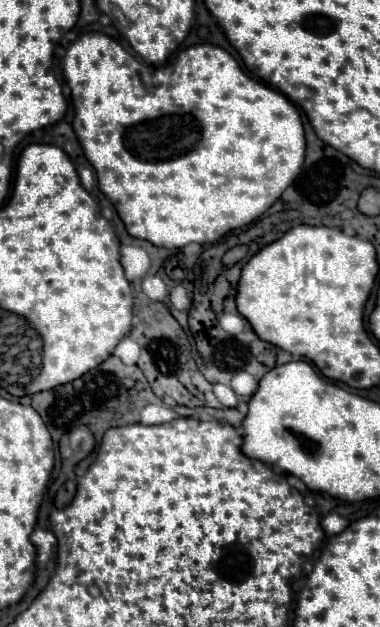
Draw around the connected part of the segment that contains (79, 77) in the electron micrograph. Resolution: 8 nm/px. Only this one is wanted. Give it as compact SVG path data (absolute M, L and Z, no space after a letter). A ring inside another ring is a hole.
M88 32L84 36L80 36L64 54L62 58L62 70L64 70L64 78L70 86L72 92L72 104L74 104L74 132L80 140L80 146L84 150L84 156L88 158L88 162L94 166L96 176L98 176L98 188L102 190L102 194L114 204L118 216L122 218L126 230L130 236L140 238L140 240L148 240L154 246L160 248L182 248L186 244L198 242L198 244L212 244L216 242L220 236L224 236L228 230L246 226L250 222L254 222L264 210L268 210L278 198L280 194L292 184L292 180L300 174L300 168L304 164L304 150L306 150L306 142L304 142L304 128L302 128L302 120L300 114L296 110L296 106L278 90L260 84L256 80L252 80L250 76L246 76L242 72L242 68L238 66L238 62L220 46L212 46L212 44L196 44L196 46L188 46L182 52L178 52L178 56L168 62L166 66L148 66L136 58L132 58L116 40L112 40L106 34L98 34L98 32ZM138 76L142 84L132 84L132 78ZM160 78L178 78L182 82L174 82L174 90L170 90L170 96L164 94L162 88L150 88L154 86L154 80Z

